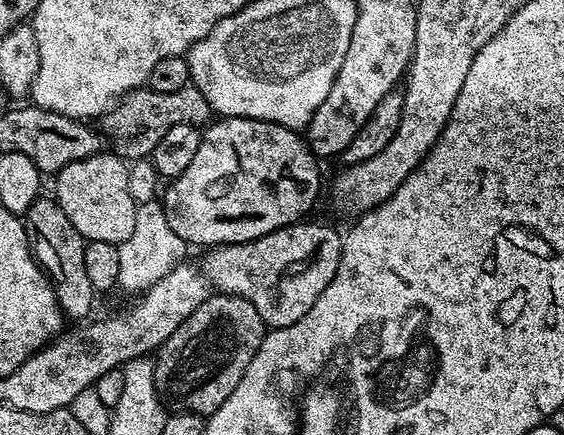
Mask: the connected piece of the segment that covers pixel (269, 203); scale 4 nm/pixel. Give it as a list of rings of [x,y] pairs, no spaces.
[[[225,116],[215,122],[203,129],[200,145],[190,166],[174,177],[169,188],[167,185],[163,189],[162,203],[171,229],[188,246],[219,246],[257,240],[288,224],[303,221],[307,217],[304,215],[315,206],[320,196],[318,157],[308,147],[305,137],[286,126],[254,118]]]

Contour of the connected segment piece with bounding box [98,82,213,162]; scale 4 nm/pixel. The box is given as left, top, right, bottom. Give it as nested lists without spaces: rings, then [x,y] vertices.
[[[187,84],[182,90],[173,90],[171,94],[158,94],[147,86],[136,88],[116,101],[110,111],[99,117],[98,128],[112,145],[111,151],[128,162],[135,162],[151,157],[154,146],[158,146],[162,134],[166,134],[173,126],[195,124],[204,126],[213,115],[212,107],[202,96],[202,90]]]

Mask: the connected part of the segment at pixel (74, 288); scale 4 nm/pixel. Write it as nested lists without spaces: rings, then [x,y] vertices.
[[[52,198],[34,201],[23,217],[23,222],[24,227],[28,229],[28,245],[32,247],[37,264],[56,290],[56,301],[61,313],[69,321],[83,321],[88,318],[83,316],[91,314],[92,299],[97,299],[98,293],[90,286],[90,278],[86,274],[86,261],[82,258],[86,243],[84,236],[78,234],[78,230],[74,230],[74,222],[66,218],[66,210],[62,210],[62,206]]]

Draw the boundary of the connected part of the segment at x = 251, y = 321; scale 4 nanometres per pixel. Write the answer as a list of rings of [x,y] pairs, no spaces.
[[[223,294],[209,295],[207,300],[166,338],[166,342],[158,349],[154,356],[156,365],[156,388],[163,399],[173,409],[181,412],[193,412],[196,416],[209,417],[230,394],[234,394],[234,386],[242,382],[242,374],[246,374],[246,366],[250,366],[250,358],[258,350],[258,346],[264,341],[266,325],[264,319],[254,310],[254,306],[246,298],[241,296],[225,296]]]

